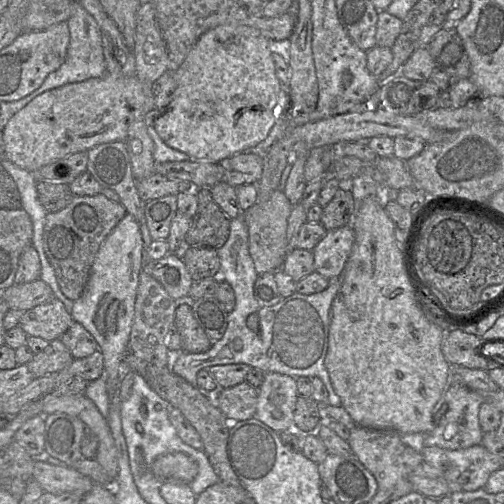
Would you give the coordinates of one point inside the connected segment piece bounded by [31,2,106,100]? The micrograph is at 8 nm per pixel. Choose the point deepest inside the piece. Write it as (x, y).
(84, 59)

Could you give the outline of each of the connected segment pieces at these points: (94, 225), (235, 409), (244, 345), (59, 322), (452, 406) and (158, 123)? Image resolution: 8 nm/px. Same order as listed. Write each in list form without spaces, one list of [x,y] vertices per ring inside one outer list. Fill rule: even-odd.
[[[102,193],[94,196],[73,195],[64,209],[47,213],[43,248],[59,287],[68,299],[76,301],[82,295],[100,246],[126,214],[120,202],[111,201]]]
[[[247,381],[233,387],[219,388],[215,394],[215,406],[229,422],[254,418],[257,401],[258,390]]]
[[[242,215],[231,220],[229,238],[217,252],[220,258],[220,278],[231,285],[236,298],[235,307],[228,316],[227,329],[208,351],[183,352],[174,362],[172,372],[194,386],[197,386],[197,373],[200,370],[239,363],[264,373],[276,372],[294,378],[318,377],[327,389],[327,404],[340,406],[341,400],[334,391],[324,361],[328,351],[332,303],[341,288],[343,273],[329,279],[329,286],[322,292],[310,295],[295,292],[273,306],[264,307],[254,295],[254,284],[259,274],[249,253],[248,228]]]
[[[54,297],[23,312],[18,326],[28,336],[40,337],[51,342],[61,338],[72,322],[71,313],[59,299]]]
[[[452,377],[443,396],[433,409],[433,419],[437,422],[437,426],[432,432],[424,434],[424,447],[436,446],[447,450],[458,450],[479,445],[483,436],[479,425],[479,408],[481,404],[482,398],[477,392]],[[444,403],[448,405],[448,410],[445,416],[440,417],[438,415],[439,408]]]
[[[220,25],[205,32],[191,49],[184,62],[176,68],[177,89],[174,92],[173,99],[169,104],[153,112],[153,122],[155,130],[159,137],[169,147],[185,153],[191,159],[197,159],[206,162],[221,162],[224,159],[236,154],[248,152],[264,141],[269,135],[278,119],[283,118],[289,108],[289,96],[276,76],[275,64],[273,60],[274,44],[264,37],[257,29],[245,25]]]

